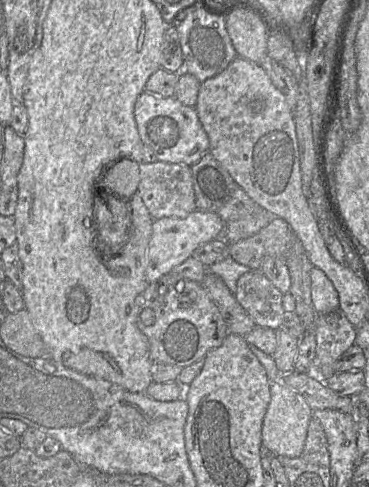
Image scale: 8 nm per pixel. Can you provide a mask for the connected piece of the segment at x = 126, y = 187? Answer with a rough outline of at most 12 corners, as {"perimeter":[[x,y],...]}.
{"perimeter":[[123,158],[99,181],[114,200],[137,192],[139,163]]}

